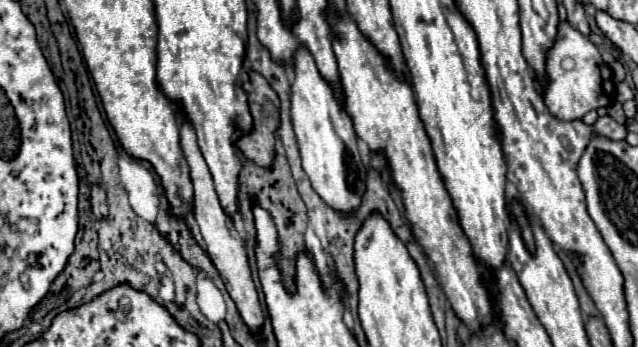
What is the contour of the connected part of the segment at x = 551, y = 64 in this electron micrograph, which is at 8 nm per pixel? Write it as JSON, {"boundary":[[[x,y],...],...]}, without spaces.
{"boundary":[[[560,21],[558,35],[552,49],[546,55],[546,83],[542,89],[542,97],[550,113],[564,121],[582,119],[582,111],[592,111],[600,107],[610,107],[614,101],[614,81],[610,67],[602,61],[600,51],[592,41],[586,39],[578,29],[574,29],[568,21]]]}

